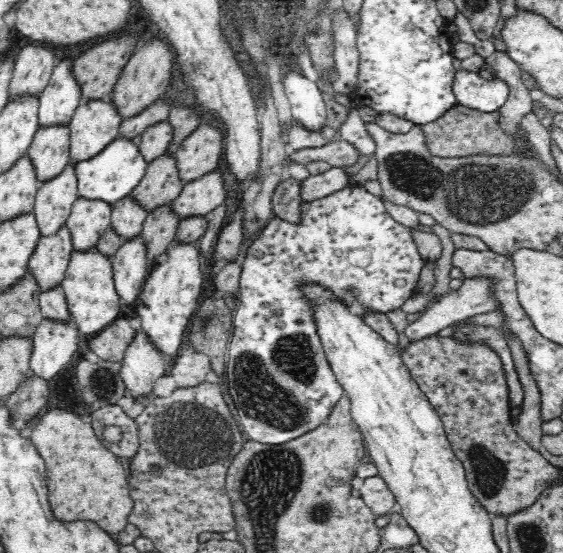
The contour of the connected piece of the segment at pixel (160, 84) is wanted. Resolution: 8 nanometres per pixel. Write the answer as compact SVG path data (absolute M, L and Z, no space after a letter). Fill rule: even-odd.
M152 36L136 52L133 52L116 81L111 96L111 100L113 100L123 118L136 116L146 106L150 106L154 100L161 98L163 93L166 92L166 86L170 84L174 57L175 53L171 50L169 43L162 41L162 38L158 36Z

